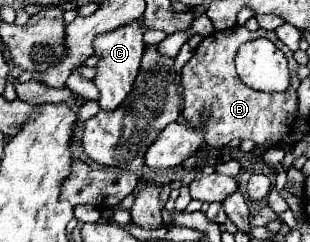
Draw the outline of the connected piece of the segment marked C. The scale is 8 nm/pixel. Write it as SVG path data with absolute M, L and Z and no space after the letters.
M141 22L127 24L127 28L117 28L109 34L101 34L101 36L97 36L93 46L95 46L95 56L99 56L97 78L95 78L95 86L101 92L99 106L101 106L101 110L111 112L111 110L117 110L121 106L121 102L125 100L125 96L133 90L133 82L139 74L141 56L145 52Z

